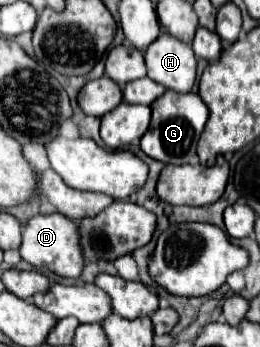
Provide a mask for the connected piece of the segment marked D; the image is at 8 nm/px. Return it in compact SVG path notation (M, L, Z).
M38 214L32 220L28 220L22 228L22 244L20 244L20 256L30 262L34 268L44 268L50 272L56 272L64 278L78 278L84 266L80 244L78 244L78 230L76 222L68 220L62 214Z

